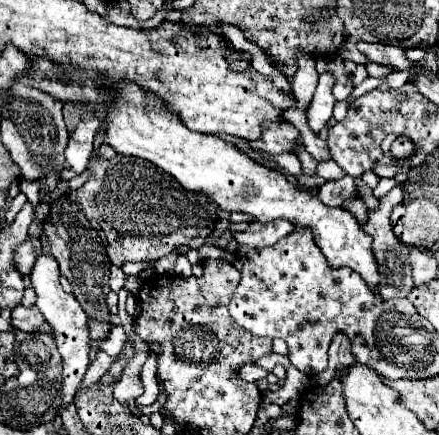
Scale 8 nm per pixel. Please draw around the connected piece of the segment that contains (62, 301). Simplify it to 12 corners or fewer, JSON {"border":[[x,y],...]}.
{"border":[[51,255],[31,271],[37,307],[63,359],[61,407],[89,367],[89,327]]}

